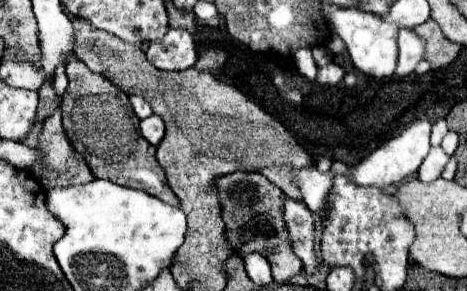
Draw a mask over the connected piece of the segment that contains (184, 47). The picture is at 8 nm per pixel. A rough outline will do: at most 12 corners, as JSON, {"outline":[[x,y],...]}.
{"outline":[[169,29],[147,49],[161,71],[183,71],[197,61],[187,29]]}

